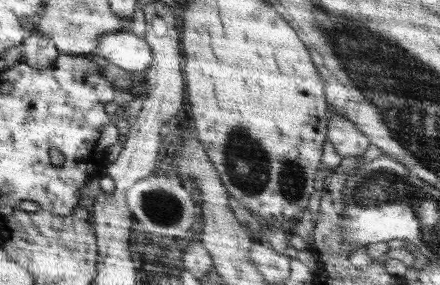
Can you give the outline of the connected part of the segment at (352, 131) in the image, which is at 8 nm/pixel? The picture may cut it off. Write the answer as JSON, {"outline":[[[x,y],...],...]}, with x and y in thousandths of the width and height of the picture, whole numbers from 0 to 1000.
{"outline":[[[759,389],[745,442],[745,488],[777,558],[823,551],[841,505],[832,481],[800,425]]]}

